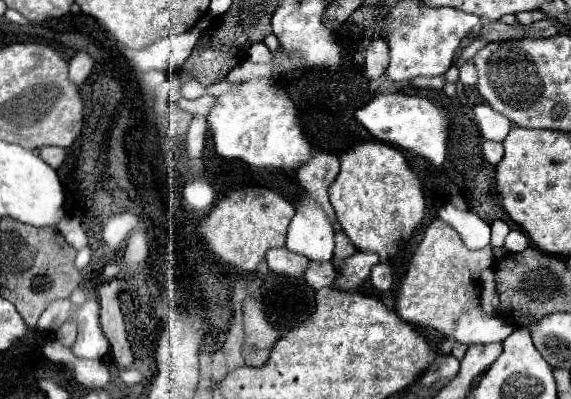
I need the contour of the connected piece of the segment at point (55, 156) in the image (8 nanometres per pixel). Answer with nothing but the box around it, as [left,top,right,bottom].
[39,146,65,168]

